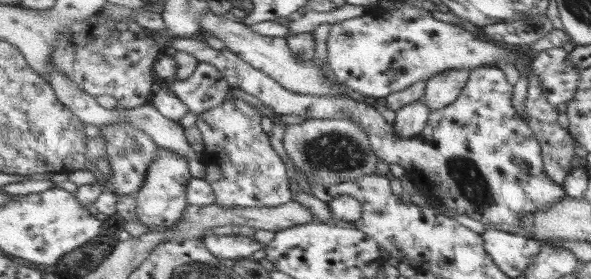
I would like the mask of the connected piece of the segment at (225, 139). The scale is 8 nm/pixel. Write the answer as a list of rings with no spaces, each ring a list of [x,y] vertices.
[[[235,97],[200,115],[197,126],[206,138],[207,180],[215,188],[219,206],[280,207],[294,200],[288,165],[262,129],[262,118],[254,105]]]

